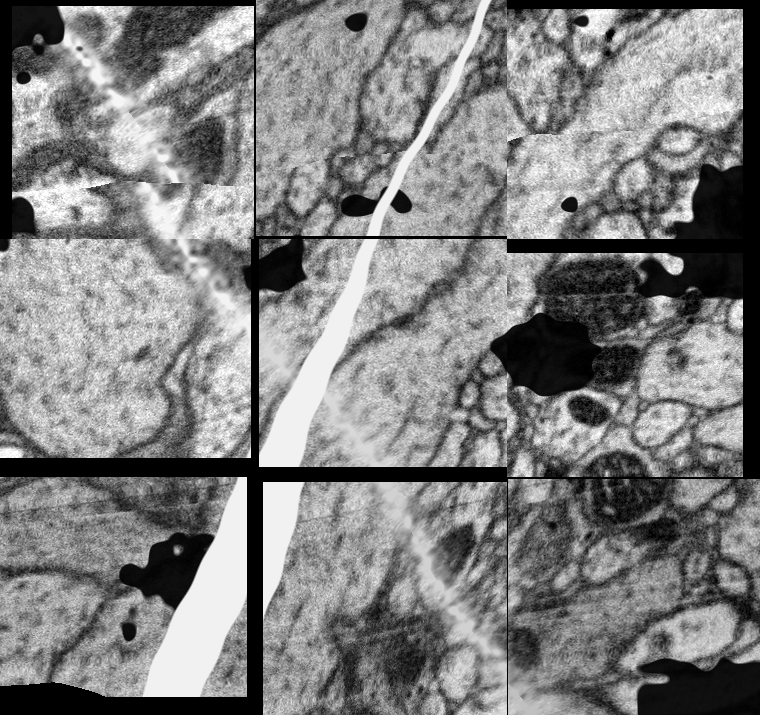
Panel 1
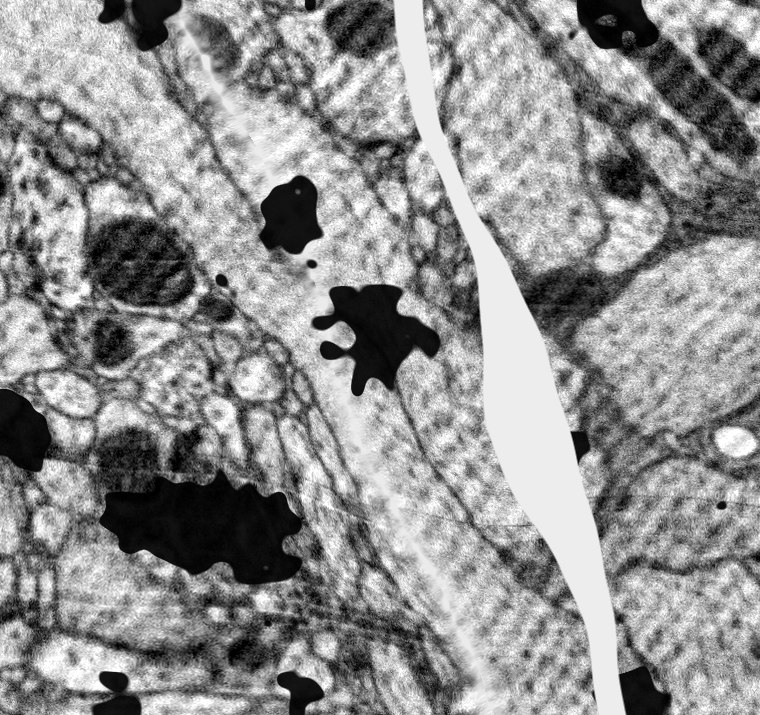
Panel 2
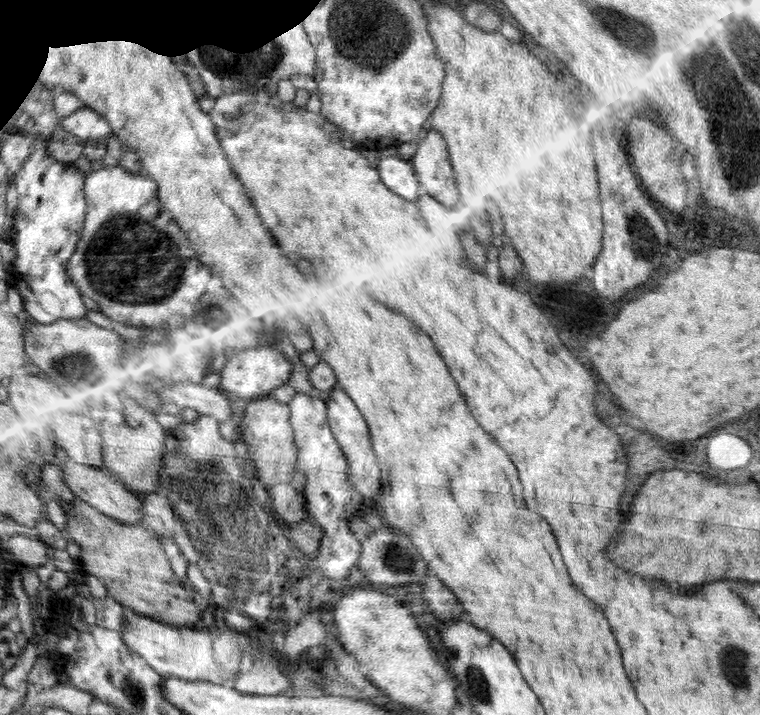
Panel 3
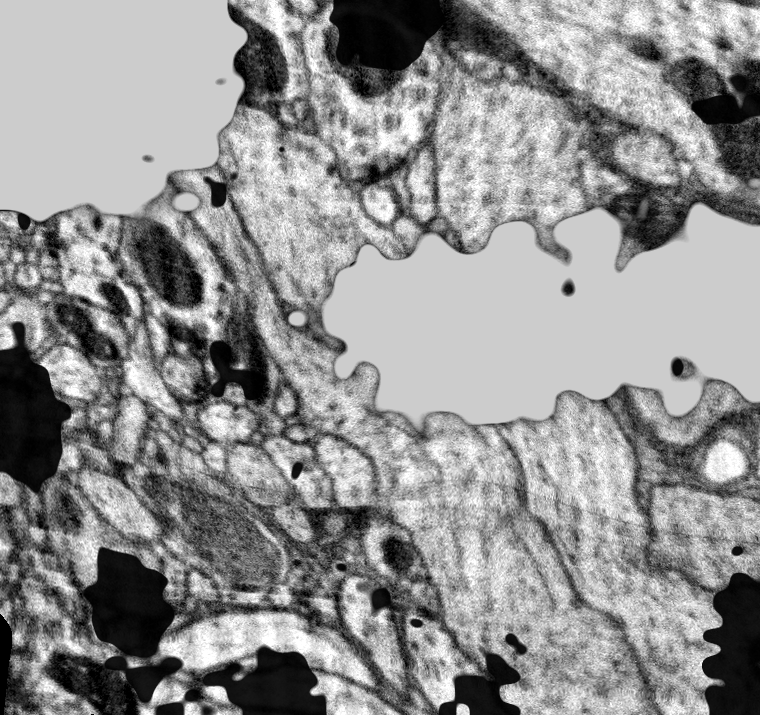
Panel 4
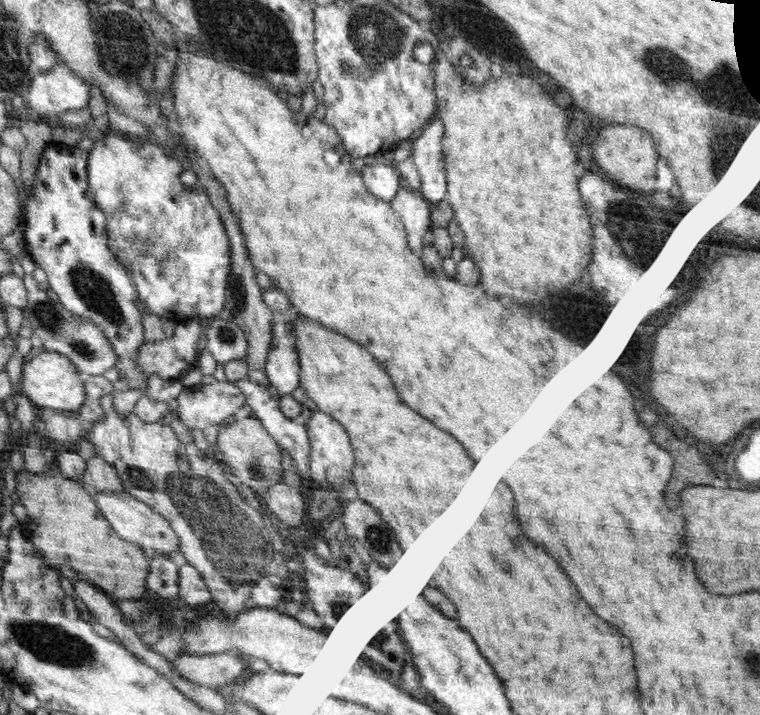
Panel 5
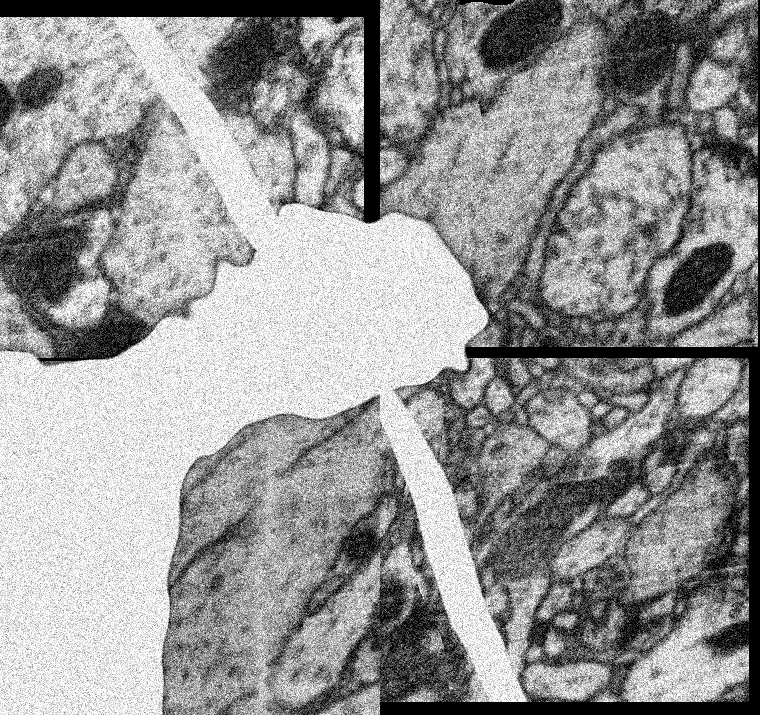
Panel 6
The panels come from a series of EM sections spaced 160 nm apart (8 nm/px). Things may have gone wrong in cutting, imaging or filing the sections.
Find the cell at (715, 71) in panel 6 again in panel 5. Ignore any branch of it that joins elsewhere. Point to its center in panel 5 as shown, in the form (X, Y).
(62, 91)

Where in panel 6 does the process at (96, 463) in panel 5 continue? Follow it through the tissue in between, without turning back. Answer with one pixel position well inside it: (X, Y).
(624, 505)

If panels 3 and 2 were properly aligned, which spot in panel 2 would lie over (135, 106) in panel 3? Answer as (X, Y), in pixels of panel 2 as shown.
(117, 110)

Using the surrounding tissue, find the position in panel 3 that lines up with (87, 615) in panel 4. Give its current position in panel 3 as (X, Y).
(104, 601)

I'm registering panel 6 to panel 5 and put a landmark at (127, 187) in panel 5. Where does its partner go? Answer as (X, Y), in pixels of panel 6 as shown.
(650, 188)

